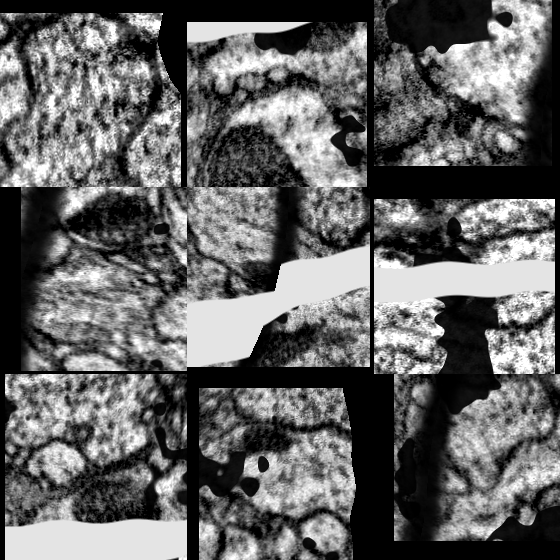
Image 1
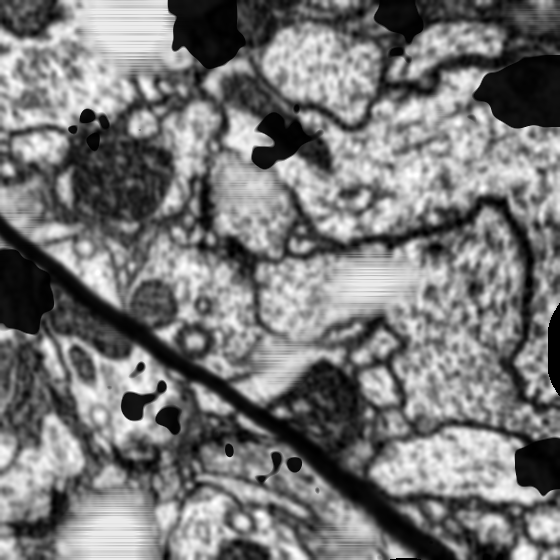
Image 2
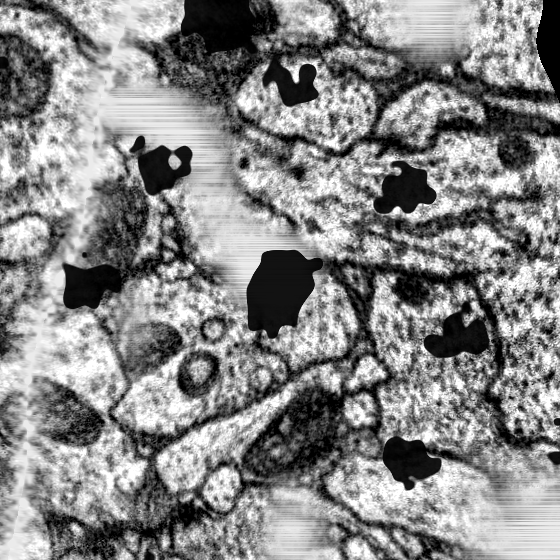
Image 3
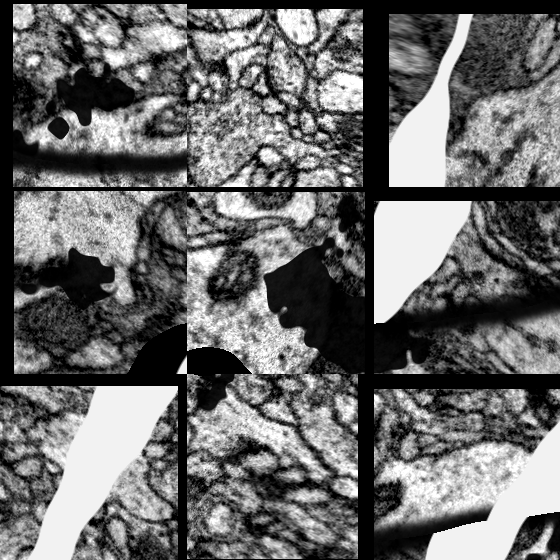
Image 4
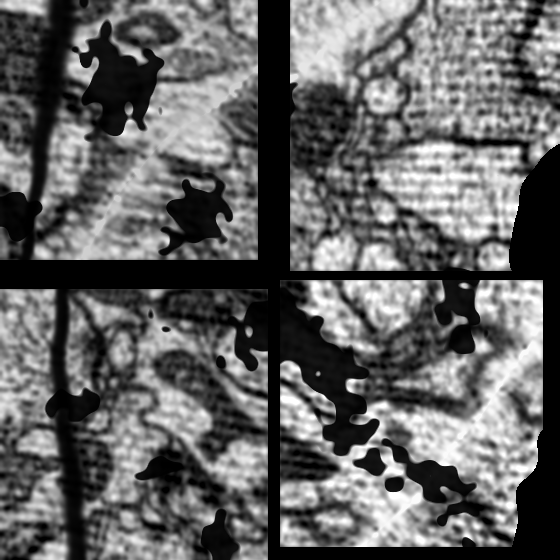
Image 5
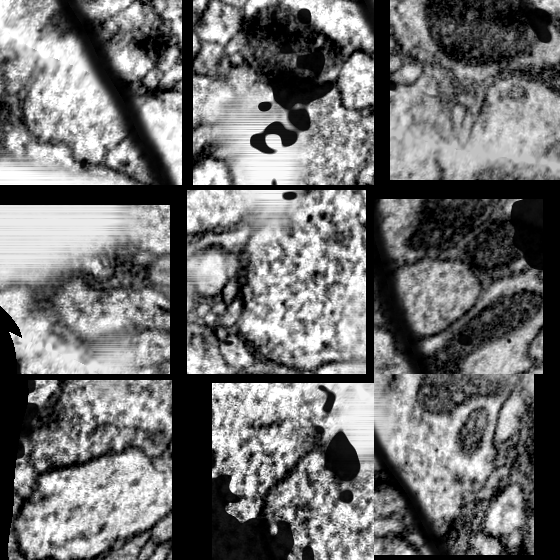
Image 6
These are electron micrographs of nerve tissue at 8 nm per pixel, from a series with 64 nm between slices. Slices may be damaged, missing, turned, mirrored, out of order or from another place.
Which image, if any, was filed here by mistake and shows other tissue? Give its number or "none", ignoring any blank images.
4

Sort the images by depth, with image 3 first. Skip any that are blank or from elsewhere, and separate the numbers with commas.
3, 2, 6, 5, 1

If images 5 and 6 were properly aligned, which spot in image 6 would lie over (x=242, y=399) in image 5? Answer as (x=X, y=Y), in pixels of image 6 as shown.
(x=439, y=340)

